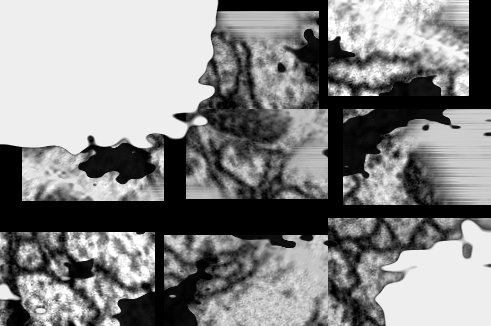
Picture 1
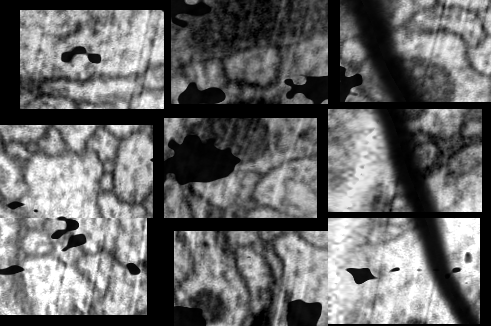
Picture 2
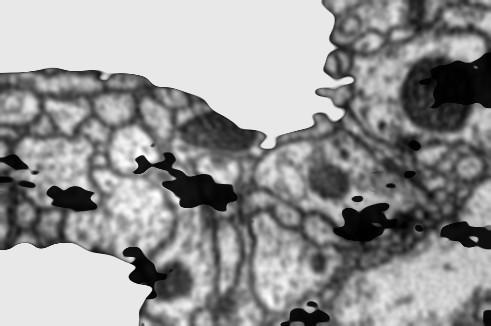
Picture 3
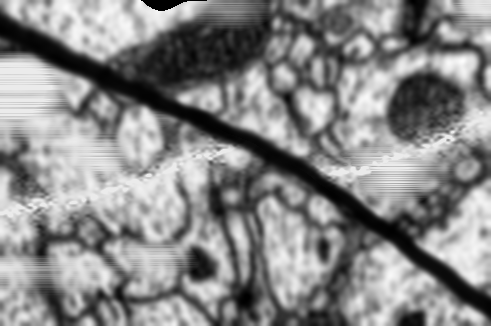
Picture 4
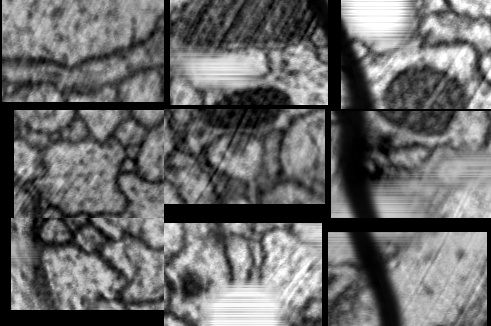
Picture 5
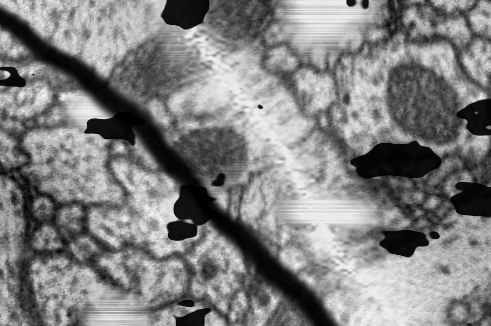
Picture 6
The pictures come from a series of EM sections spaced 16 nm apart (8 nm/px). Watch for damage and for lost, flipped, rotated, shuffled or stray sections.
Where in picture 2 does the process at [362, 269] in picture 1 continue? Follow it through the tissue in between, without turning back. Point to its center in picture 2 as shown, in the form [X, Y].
[64, 195]

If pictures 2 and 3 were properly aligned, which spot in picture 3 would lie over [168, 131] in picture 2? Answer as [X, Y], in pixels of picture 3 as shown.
[159, 129]

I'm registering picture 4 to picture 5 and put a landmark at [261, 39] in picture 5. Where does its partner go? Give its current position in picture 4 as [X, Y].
[216, 72]

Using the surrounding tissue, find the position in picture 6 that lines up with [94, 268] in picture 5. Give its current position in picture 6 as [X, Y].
[85, 279]

